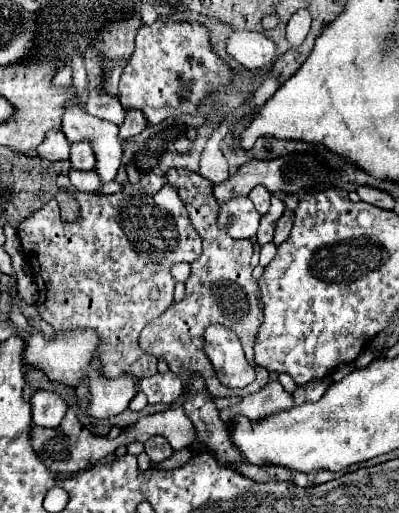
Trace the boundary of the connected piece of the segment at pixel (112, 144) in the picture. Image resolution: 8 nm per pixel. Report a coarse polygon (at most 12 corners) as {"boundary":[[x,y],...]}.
{"boundary":[[64,113],[70,143],[90,141],[102,185],[116,179],[122,145],[114,123],[84,113]]}

